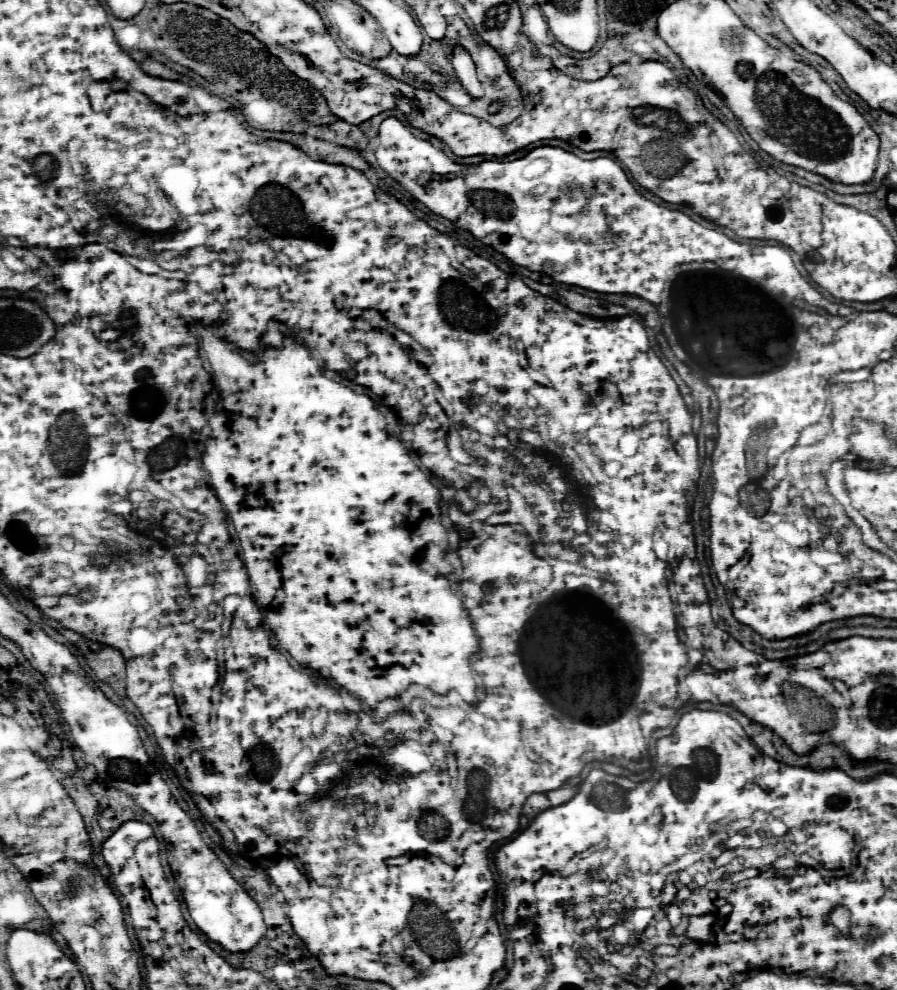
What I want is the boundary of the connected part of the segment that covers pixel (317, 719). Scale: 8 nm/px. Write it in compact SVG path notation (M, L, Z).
M322 708L312 720L312 731L315 736L321 736L324 733L325 724L328 719L328 713Z

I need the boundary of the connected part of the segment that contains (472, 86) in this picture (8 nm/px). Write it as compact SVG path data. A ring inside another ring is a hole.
M456 46L456 78L466 88L466 92L470 94L472 100L480 100L484 96L484 88L478 80L474 62L472 62L468 50L462 46Z

